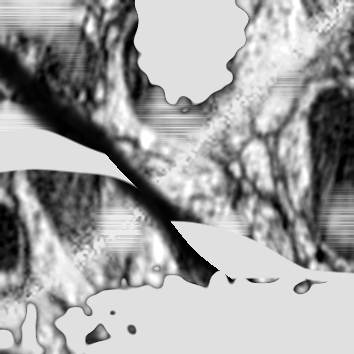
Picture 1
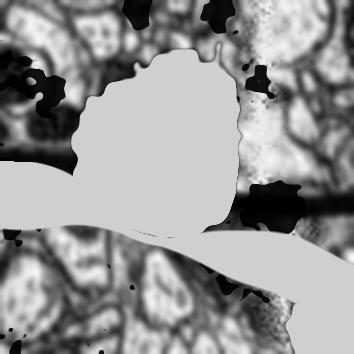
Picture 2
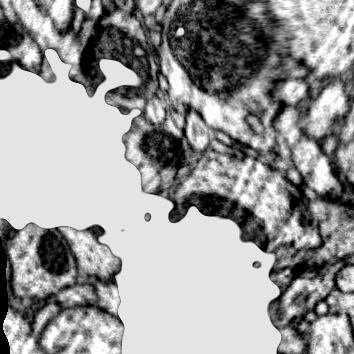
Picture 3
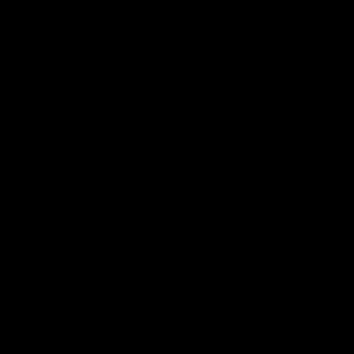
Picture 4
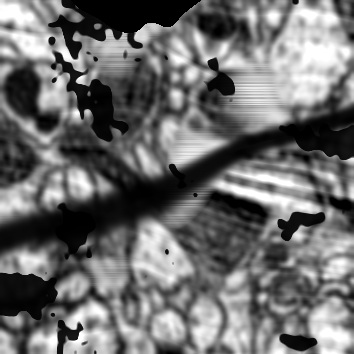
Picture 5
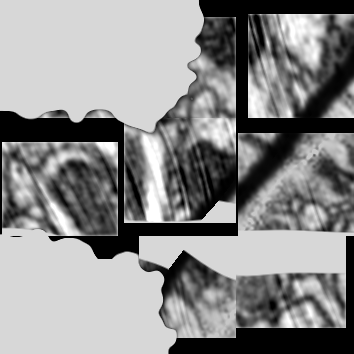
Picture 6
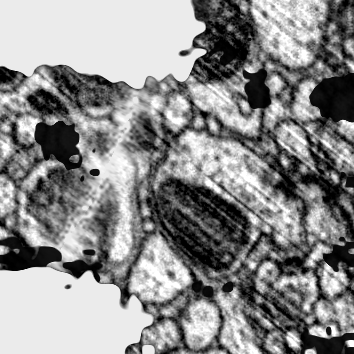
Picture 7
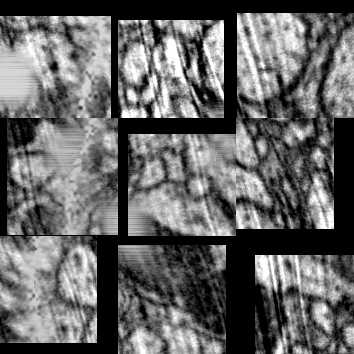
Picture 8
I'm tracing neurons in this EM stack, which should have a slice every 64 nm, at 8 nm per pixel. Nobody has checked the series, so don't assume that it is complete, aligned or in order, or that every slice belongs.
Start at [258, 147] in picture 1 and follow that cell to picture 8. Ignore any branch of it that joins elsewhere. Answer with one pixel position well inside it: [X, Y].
[243, 146]

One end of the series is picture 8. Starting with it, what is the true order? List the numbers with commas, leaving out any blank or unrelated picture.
8, 2, 5, 6, 7, 3, 1

